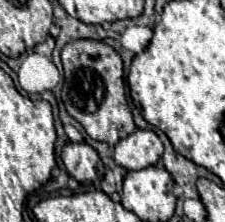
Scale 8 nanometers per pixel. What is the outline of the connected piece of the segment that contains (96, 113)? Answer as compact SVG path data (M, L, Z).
M79 39L65 45L65 49L61 51L61 61L65 69L61 101L67 113L83 125L85 133L91 139L103 141L111 147L119 139L131 135L131 131L135 131L135 123L125 99L123 61L119 53L113 47L105 45L103 41Z

